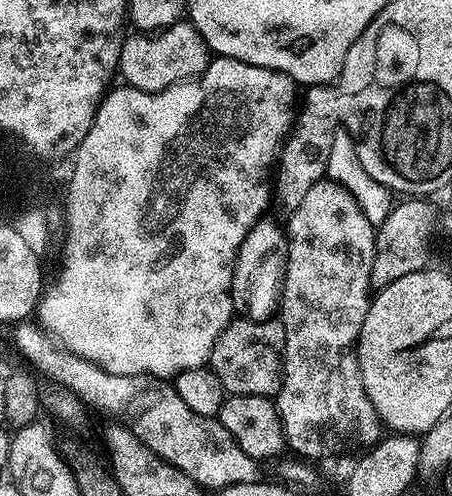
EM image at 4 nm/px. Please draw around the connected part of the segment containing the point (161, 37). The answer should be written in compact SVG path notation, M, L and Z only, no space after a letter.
M181 21L173 27L165 28L157 33L132 33L128 40L120 43L119 74L124 74L123 82L129 87L137 87L140 91L159 93L176 83L186 83L200 78L201 73L208 68L210 52L202 33L190 21Z

